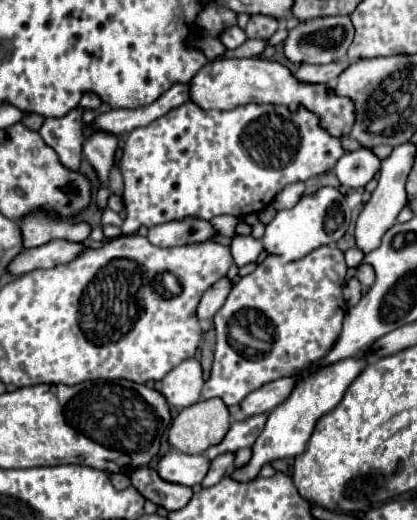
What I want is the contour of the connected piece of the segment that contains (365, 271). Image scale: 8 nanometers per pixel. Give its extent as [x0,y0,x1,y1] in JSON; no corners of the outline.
[356,264,374,286]

